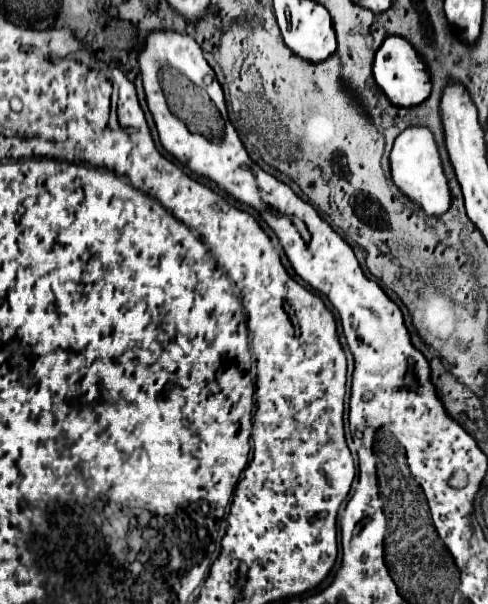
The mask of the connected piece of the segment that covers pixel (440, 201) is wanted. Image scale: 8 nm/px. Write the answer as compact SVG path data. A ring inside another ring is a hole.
M411 126L411 128L403 130L395 138L395 144L389 154L389 164L391 164L391 180L395 182L395 186L411 202L421 206L425 210L425 214L441 216L443 212L447 212L449 202L451 202L451 194L449 194L447 178L443 174L443 166L441 166L441 160L437 154L437 144L435 144L429 128Z

